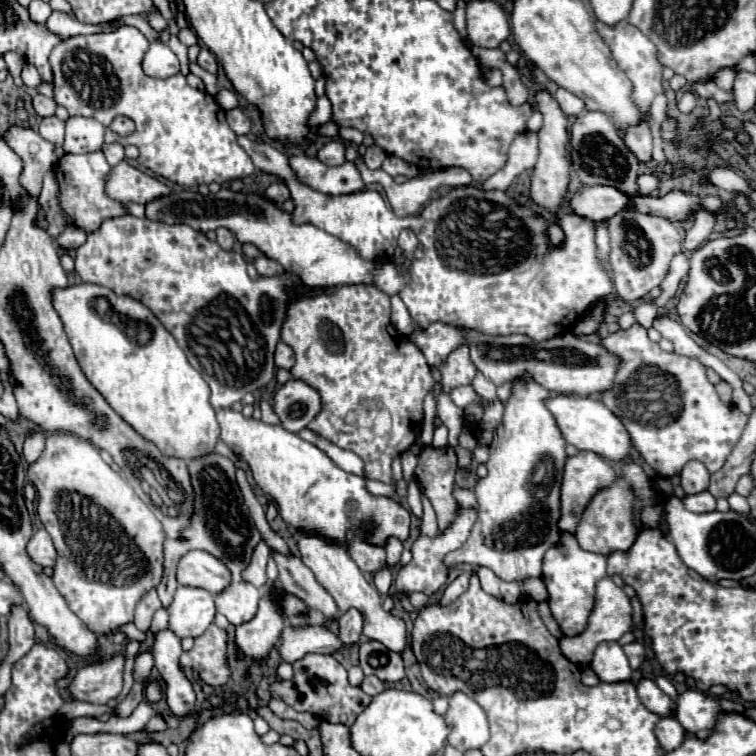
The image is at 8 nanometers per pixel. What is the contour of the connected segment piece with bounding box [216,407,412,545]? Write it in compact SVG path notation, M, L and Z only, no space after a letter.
M224 407L216 411L218 425L220 425L220 441L224 441L232 453L236 453L242 461L248 463L256 485L270 495L278 503L278 511L282 519L292 527L292 529L304 529L312 533L326 533L326 537L334 537L334 541L346 541L346 529L358 527L364 521L374 521L376 531L370 533L370 541L374 545L384 545L388 537L398 537L404 541L410 533L410 513L390 497L374 497L366 491L364 479L352 473L346 473L338 469L318 447L310 445L308 441L300 439L298 435L286 431L282 425L268 425L262 419L254 417L244 417L240 411L234 411L232 407Z

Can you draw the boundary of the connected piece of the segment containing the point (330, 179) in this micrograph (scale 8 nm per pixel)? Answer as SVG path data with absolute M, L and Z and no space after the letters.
M290 157L290 165L306 185L314 185L320 193L328 195L342 195L362 191L364 183L354 163L342 163L338 167L322 165L316 157Z

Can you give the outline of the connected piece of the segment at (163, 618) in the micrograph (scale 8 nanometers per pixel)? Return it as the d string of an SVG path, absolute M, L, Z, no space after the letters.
M160 607L156 613L154 613L154 619L152 619L152 633L156 633L158 629L164 629L164 627L168 627L168 613L166 613L166 609L164 607Z

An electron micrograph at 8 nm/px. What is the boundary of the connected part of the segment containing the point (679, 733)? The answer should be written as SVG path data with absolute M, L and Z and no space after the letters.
M662 717L656 725L656 739L664 751L676 749L684 741L684 735L686 731L682 729L682 725L678 725L674 717Z

